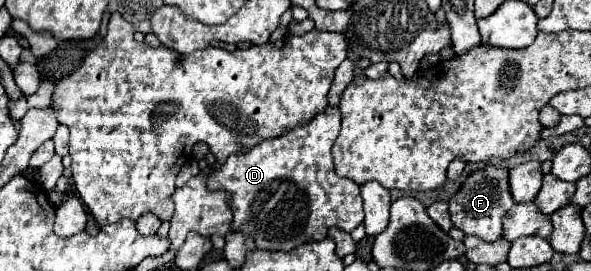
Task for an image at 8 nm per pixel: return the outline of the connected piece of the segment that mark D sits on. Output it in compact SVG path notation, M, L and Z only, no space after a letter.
M328 106L324 112L320 112L318 116L314 116L310 122L298 124L294 130L290 130L290 132L278 136L278 138L266 138L266 140L262 140L260 144L256 144L256 146L252 146L252 148L244 148L244 150L240 150L240 152L236 152L236 154L230 154L230 156L226 158L226 162L224 162L220 168L212 168L210 174L208 174L208 178L206 178L208 188L210 188L212 192L222 190L222 192L230 194L230 208L232 208L232 214L234 214L230 232L242 232L242 234L252 236L258 250L282 250L282 252L290 252L290 250L294 250L294 248L300 246L300 244L324 240L326 234L328 234L328 230L330 230L332 226L336 226L336 228L340 228L340 230L346 230L346 232L352 232L356 226L360 226L362 220L364 220L362 198L360 198L360 186L354 184L354 180L350 180L350 178L340 178L340 176L334 172L334 164L332 164L332 154L330 154L330 150L332 150L332 144L334 144L338 132L340 132L340 112L338 112L338 106Z

